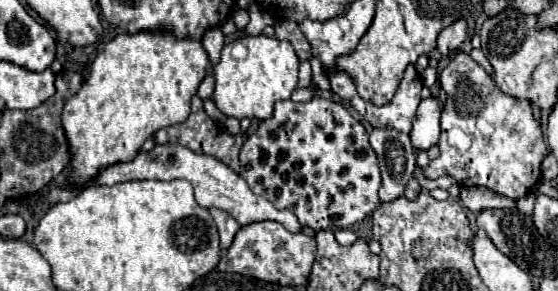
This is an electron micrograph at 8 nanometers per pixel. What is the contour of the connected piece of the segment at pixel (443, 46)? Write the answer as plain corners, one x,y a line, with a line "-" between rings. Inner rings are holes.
457,20
453,22
451,26
447,26
439,38
437,38
437,50
443,54
443,56
451,56
453,52
459,50
459,46
463,44
467,36
467,22
465,20

